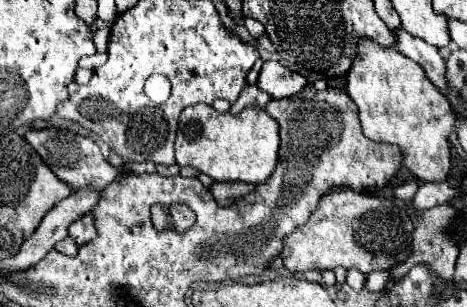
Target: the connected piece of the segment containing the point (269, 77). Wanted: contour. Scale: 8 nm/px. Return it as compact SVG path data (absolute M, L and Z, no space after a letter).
M271 60L271 62L265 62L261 66L261 72L259 72L259 78L257 78L257 88L265 90L271 98L285 98L285 96L293 96L297 94L303 86L307 84L307 80L289 70L287 66Z

